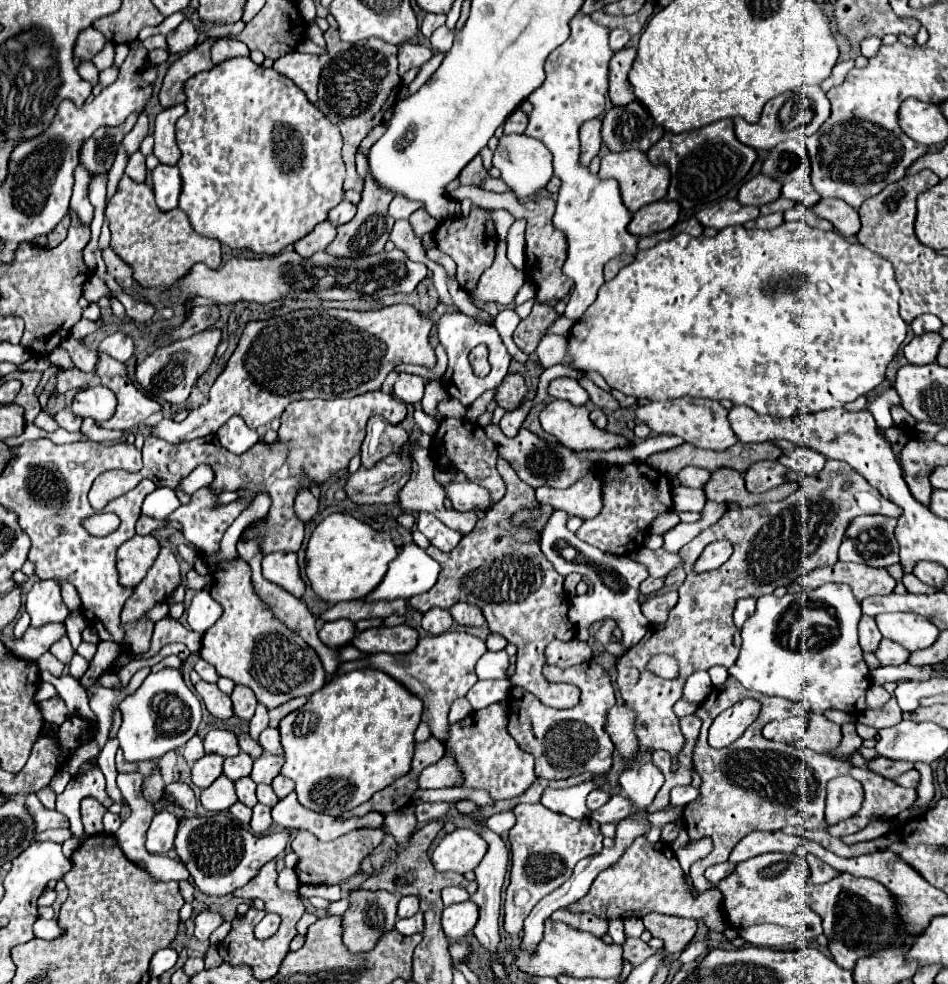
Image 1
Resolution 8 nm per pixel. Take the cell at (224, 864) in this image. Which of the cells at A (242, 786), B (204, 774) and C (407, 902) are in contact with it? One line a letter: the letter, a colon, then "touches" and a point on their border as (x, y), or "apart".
A: apart
B: apart
C: apart

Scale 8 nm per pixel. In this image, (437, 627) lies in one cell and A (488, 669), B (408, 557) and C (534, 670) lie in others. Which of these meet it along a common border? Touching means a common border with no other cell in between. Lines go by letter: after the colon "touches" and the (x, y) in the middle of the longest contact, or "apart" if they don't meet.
A: apart
B: apart
C: touches (437, 607)

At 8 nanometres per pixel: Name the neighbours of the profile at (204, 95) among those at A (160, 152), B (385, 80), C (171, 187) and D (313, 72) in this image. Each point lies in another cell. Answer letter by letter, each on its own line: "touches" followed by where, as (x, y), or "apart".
A: touches (175, 134)
B: touches (342, 142)
C: touches (182, 184)
D: touches (295, 85)

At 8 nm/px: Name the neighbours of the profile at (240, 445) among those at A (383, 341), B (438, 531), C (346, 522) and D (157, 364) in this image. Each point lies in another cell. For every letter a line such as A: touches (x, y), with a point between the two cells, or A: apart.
A: touches (243, 421)
B: apart
C: apart
D: apart

